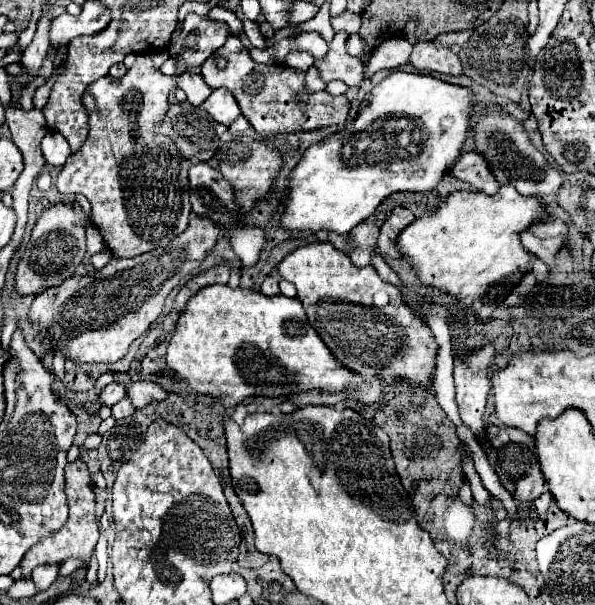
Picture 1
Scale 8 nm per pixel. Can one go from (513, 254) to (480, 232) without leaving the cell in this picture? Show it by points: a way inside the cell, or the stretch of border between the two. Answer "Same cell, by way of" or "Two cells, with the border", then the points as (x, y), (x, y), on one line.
Same cell, by way of (498, 244)

